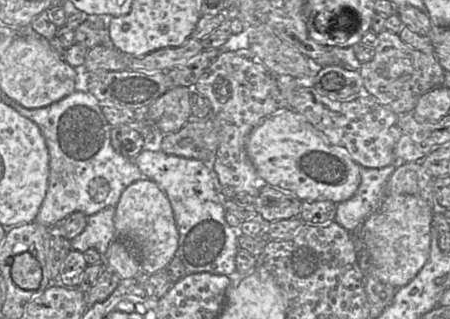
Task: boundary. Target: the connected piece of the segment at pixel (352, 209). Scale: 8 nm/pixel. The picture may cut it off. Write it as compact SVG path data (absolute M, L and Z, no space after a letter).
M396 163L383 168L360 167L360 183L354 195L336 204L334 221L349 232L357 232L362 222L374 212L385 196L387 181Z

